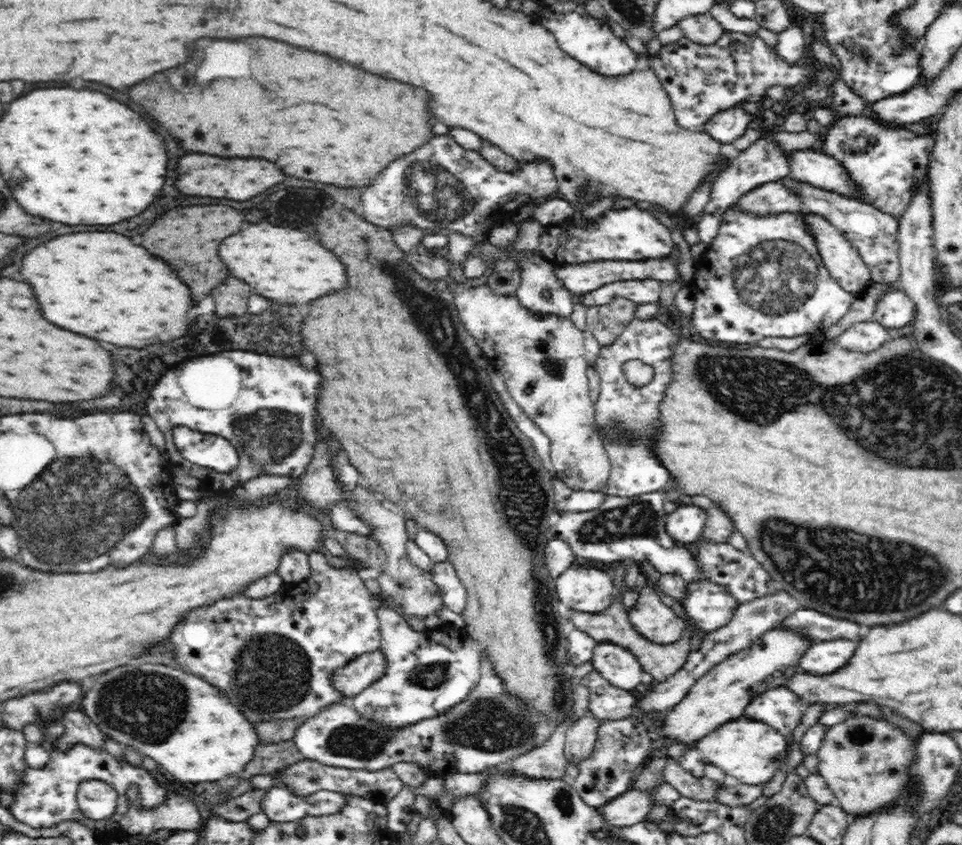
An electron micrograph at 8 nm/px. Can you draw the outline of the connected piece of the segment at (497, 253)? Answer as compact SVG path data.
M526 219L520 222L518 236L512 240L510 246L495 246L487 238L482 242L474 239L470 235L449 231L446 234L448 244L441 249L439 256L445 255L446 262L450 262L451 269L443 284L449 287L453 294L455 310L458 318L466 332L474 338L476 344L480 346L485 358L492 358L494 366L498 372L503 374L506 386L511 397L517 405L526 413L526 416L549 438L549 453L552 462L552 472L557 478L562 480L573 492L585 490L586 492L600 492L605 489L611 473L611 463L602 438L593 431L595 422L595 408L588 393L588 379L586 377L586 357L584 356L584 335L582 330L576 327L569 317L557 315L540 315L530 311L522 305L520 299L515 294L498 294L486 283L480 286L467 286L460 282L458 274L463 272L466 262L470 258L477 257L488 266L494 262L506 262L513 258L513 254L534 254L540 249L542 239L545 237L543 225L539 221Z

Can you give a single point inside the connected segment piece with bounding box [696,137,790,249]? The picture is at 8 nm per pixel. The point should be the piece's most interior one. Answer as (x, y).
(762, 163)

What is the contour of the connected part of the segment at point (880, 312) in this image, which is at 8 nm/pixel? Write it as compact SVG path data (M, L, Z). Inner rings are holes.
M894 285L894 290L882 297L872 320L886 328L904 328L906 324L912 323L917 307L904 290Z

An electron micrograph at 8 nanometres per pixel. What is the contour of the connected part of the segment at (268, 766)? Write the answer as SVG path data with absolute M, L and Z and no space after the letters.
M291 740L270 744L270 746L260 744L260 746L256 746L252 760L244 766L242 776L244 779L250 779L250 776L256 776L256 774L272 774L298 764L303 759L302 754L295 748L295 744Z

